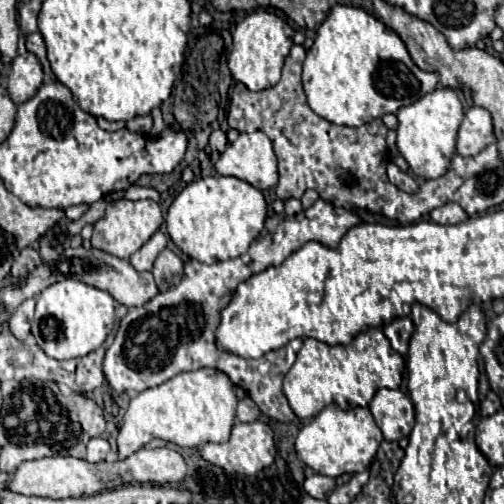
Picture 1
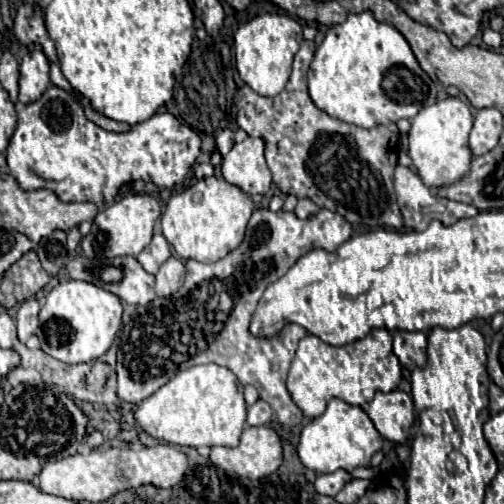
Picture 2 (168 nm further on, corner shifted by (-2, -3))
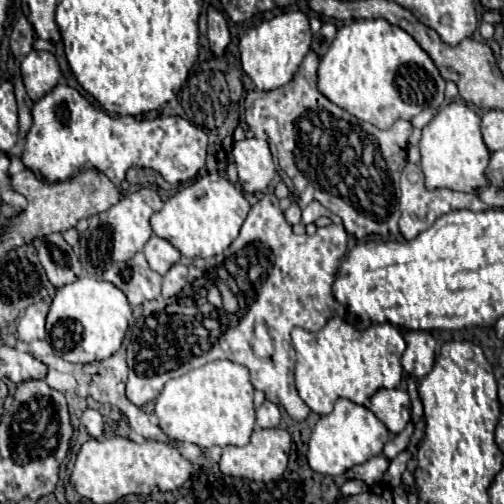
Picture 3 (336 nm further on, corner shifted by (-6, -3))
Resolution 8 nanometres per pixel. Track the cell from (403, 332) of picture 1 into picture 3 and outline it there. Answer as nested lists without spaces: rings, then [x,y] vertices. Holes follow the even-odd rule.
[[[408,332],[402,368],[416,378],[424,378],[434,366],[434,346],[436,342],[428,332]]]

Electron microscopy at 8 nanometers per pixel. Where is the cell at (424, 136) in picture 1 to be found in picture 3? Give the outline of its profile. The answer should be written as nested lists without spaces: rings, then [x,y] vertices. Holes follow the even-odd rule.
[[[452,102],[438,110],[436,118],[422,130],[420,154],[428,190],[448,188],[458,192],[482,192],[488,186],[484,170],[488,164],[490,150],[482,140],[478,114],[466,104]]]

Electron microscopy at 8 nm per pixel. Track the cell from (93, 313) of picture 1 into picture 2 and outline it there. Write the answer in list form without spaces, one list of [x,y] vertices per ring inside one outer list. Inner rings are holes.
[[[68,280],[56,284],[40,310],[40,324],[46,338],[46,354],[66,364],[80,364],[100,358],[112,346],[122,324],[122,302],[112,292],[106,292],[90,282]]]

